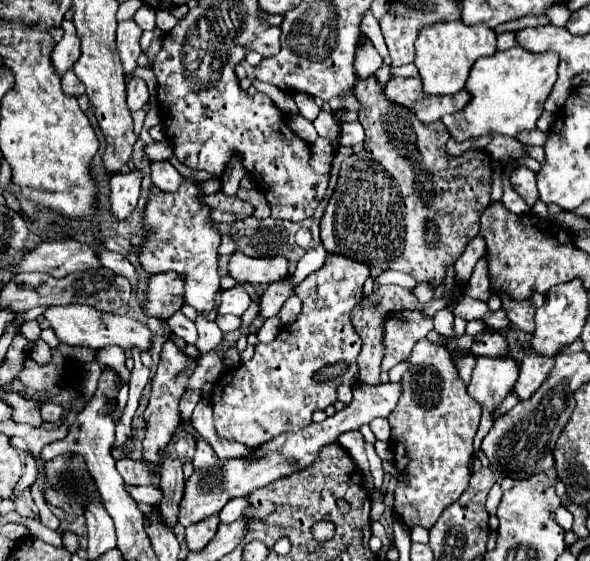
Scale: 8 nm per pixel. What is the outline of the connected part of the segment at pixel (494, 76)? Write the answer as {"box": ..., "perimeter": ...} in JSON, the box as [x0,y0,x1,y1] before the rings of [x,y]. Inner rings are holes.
{"box":[443,46,559,142],"perimeter":[[[513,46],[503,52],[497,50],[493,56],[479,58],[471,68],[465,86],[471,92],[471,102],[463,110],[443,116],[443,124],[449,128],[451,136],[457,142],[481,138],[489,132],[515,136],[521,130],[533,130],[537,118],[543,112],[543,102],[547,100],[553,84],[557,82],[557,66],[559,54],[535,54],[521,46]]]}

